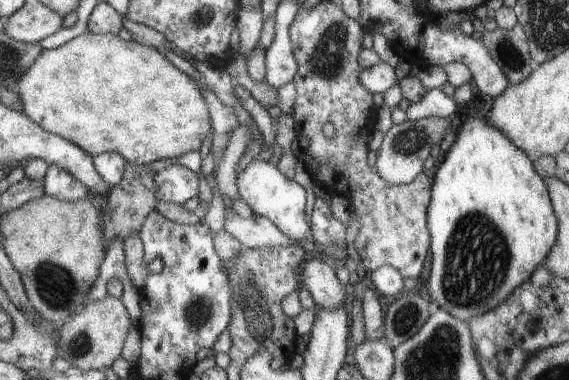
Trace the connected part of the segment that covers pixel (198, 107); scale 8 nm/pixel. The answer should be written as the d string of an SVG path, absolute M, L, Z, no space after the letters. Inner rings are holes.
M86 31L84 34L73 38L64 45L50 50L44 50L37 59L35 65L31 65L31 69L21 75L18 80L18 88L16 90L25 105L23 113L27 117L31 117L35 123L39 123L43 129L50 133L59 135L75 145L79 145L81 149L85 149L87 153L95 157L105 152L115 152L123 155L123 158L130 163L148 165L154 161L169 159L172 157L183 157L189 151L198 151L203 147L203 141L209 137L211 130L214 130L214 123L211 119L211 111L207 99L203 96L197 81L191 78L186 72L179 70L173 65L170 55L166 52L160 52L153 47L147 47L137 41L126 41L111 34L97 34Z

